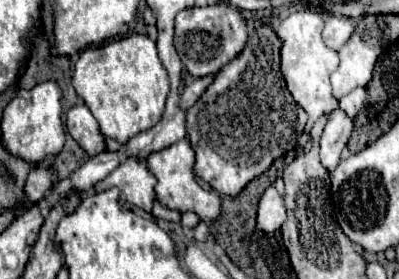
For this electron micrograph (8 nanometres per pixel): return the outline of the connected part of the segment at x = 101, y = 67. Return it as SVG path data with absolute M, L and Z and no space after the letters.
M139 33L85 49L75 63L71 85L99 121L101 133L121 145L159 123L169 93L169 77L157 57L157 47Z

